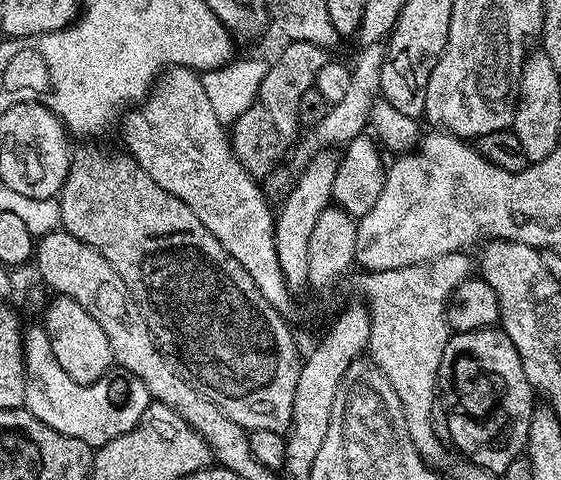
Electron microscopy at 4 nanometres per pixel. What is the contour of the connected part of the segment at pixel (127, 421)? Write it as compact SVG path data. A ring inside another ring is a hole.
M44 326L24 328L23 350L24 410L61 435L82 439L88 447L96 449L107 445L107 441L115 441L115 437L123 437L123 433L131 433L131 429L139 425L143 413L149 408L151 398L147 385L135 375L113 373L94 383L71 381L71 377L63 373L63 365L55 361L55 353L51 353L51 341Z

